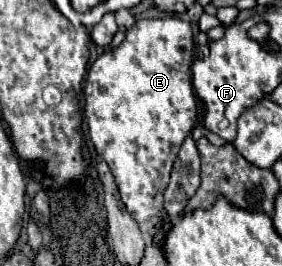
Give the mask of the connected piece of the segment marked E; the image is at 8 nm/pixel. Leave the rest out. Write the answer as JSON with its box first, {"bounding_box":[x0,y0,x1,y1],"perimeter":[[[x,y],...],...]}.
{"bounding_box":[84,17,196,241],"perimeter":[[[178,17],[140,19],[130,31],[126,31],[126,39],[120,47],[104,51],[92,63],[86,77],[84,117],[90,131],[90,141],[94,143],[96,153],[108,163],[128,213],[144,231],[144,237],[148,241],[150,237],[154,237],[154,231],[164,217],[162,197],[170,181],[170,171],[178,157],[178,149],[196,125],[196,97],[192,91],[190,73],[192,57],[194,33],[190,23]]]}

